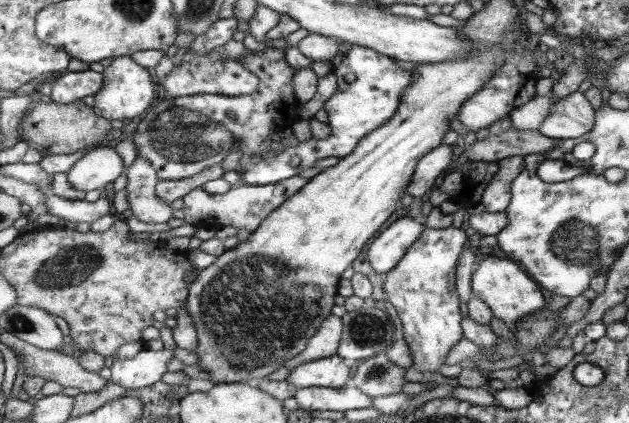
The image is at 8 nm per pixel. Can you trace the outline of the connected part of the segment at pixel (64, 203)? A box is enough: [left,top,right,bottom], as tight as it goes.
[44,194,112,222]

